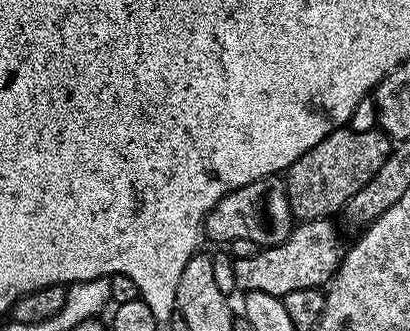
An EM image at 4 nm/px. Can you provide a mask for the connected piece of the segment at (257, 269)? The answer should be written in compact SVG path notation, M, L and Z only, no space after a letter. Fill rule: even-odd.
M316 218L310 222L298 221L292 232L278 246L261 248L257 255L233 259L237 290L267 292L284 299L287 292L299 288L321 288L336 274L343 257L343 245L334 223L327 218Z

